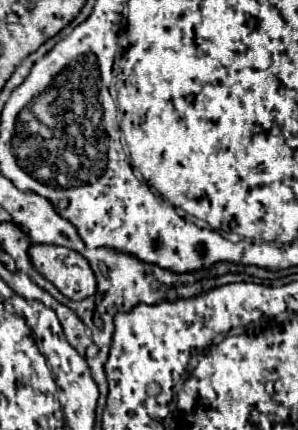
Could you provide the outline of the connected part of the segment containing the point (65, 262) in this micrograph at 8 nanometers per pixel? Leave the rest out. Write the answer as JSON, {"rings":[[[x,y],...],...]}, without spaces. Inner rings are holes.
{"rings":[[[31,246],[29,254],[35,268],[69,300],[87,298],[97,288],[91,266],[81,254],[63,246]]]}

